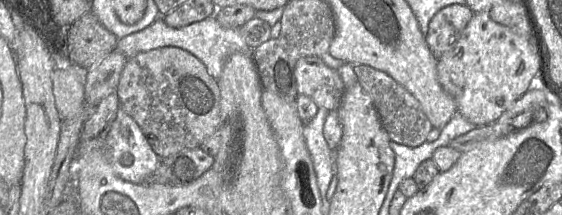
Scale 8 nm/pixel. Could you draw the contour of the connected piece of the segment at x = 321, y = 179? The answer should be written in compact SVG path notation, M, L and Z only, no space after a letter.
M319 107L316 116L304 124L304 138L311 155L321 197L326 196L334 176L334 151L331 150L323 134L325 119L329 111Z

